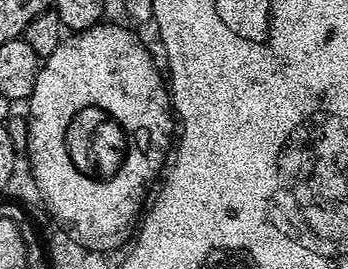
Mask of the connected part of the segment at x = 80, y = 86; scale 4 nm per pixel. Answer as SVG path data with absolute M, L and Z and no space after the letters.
M101 22L90 30L69 35L68 40L62 42L62 46L58 46L58 50L54 50L54 54L43 57L40 73L34 82L34 90L26 101L29 130L29 146L26 155L32 164L34 181L38 182L38 188L44 191L46 202L54 210L54 215L60 216L60 221L68 223L70 230L76 231L78 239L84 240L86 245L96 245L97 248L120 250L129 243L126 226L137 224L133 222L132 215L138 220L141 219L141 210L145 207L144 195L147 194L152 179L156 175L158 175L157 177L161 175L174 144L174 109L169 85L166 83L165 77L164 80L160 77L160 72L156 69L156 60L148 53L147 46L130 29L131 27L115 22Z

